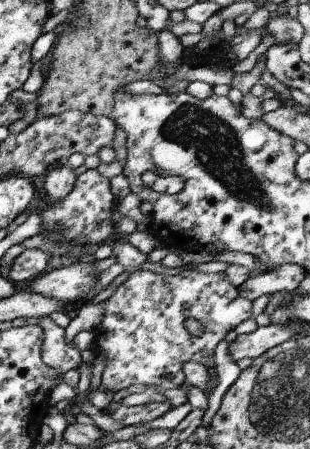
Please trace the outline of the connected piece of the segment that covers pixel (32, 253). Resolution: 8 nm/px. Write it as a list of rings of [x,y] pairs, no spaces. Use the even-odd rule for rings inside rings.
[[[30,249],[21,252],[8,269],[4,270],[5,278],[10,282],[31,282],[35,276],[44,274],[45,267],[49,263],[50,252],[40,249]]]

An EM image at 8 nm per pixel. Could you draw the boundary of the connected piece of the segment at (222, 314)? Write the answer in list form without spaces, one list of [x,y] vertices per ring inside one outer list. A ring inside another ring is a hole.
[[[185,268],[175,276],[153,274],[149,270],[133,270],[127,276],[127,280],[117,286],[107,300],[100,303],[103,312],[101,312],[101,322],[93,332],[95,347],[93,355],[104,356],[105,365],[99,386],[114,395],[121,393],[130,384],[157,386],[164,390],[179,388],[185,380],[181,364],[193,360],[204,367],[207,366],[207,360],[213,358],[215,346],[229,331],[233,331],[239,323],[252,315],[251,301],[237,294],[237,288],[229,284],[225,274],[207,274]],[[188,318],[195,319],[202,327],[202,334],[199,337],[190,335],[184,328],[183,322]]]

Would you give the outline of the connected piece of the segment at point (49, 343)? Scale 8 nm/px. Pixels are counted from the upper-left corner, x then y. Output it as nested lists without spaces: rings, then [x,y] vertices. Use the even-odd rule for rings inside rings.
[[[48,317],[37,320],[36,327],[43,328],[43,344],[41,344],[41,360],[57,374],[62,376],[70,369],[81,366],[85,354],[65,344],[63,328],[56,326]]]

